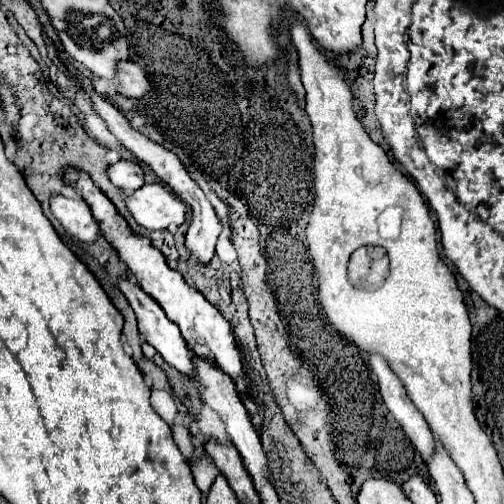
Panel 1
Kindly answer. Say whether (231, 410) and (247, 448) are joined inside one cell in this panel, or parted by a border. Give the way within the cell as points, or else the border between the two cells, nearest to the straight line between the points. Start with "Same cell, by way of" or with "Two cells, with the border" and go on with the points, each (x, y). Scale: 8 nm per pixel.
Same cell, by way of (238, 430)

